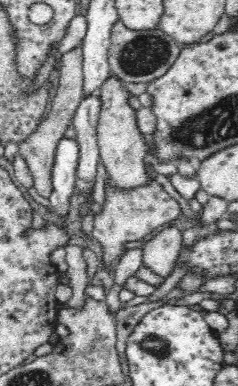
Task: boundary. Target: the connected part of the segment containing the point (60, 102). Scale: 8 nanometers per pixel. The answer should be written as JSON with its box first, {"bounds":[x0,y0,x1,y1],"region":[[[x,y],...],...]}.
{"bounds":[18,45,83,198],"region":[[[81,45],[71,51],[65,52],[60,57],[61,64],[59,67],[59,87],[57,93],[51,101],[50,110],[41,120],[36,130],[28,137],[19,142],[18,157],[23,158],[23,162],[27,164],[27,168],[31,172],[34,179],[34,187],[41,197],[48,198],[53,191],[51,185],[51,167],[53,167],[53,159],[55,159],[55,151],[58,141],[65,136],[65,131],[73,126],[73,118],[75,110],[81,105],[83,94],[83,54]]]}

